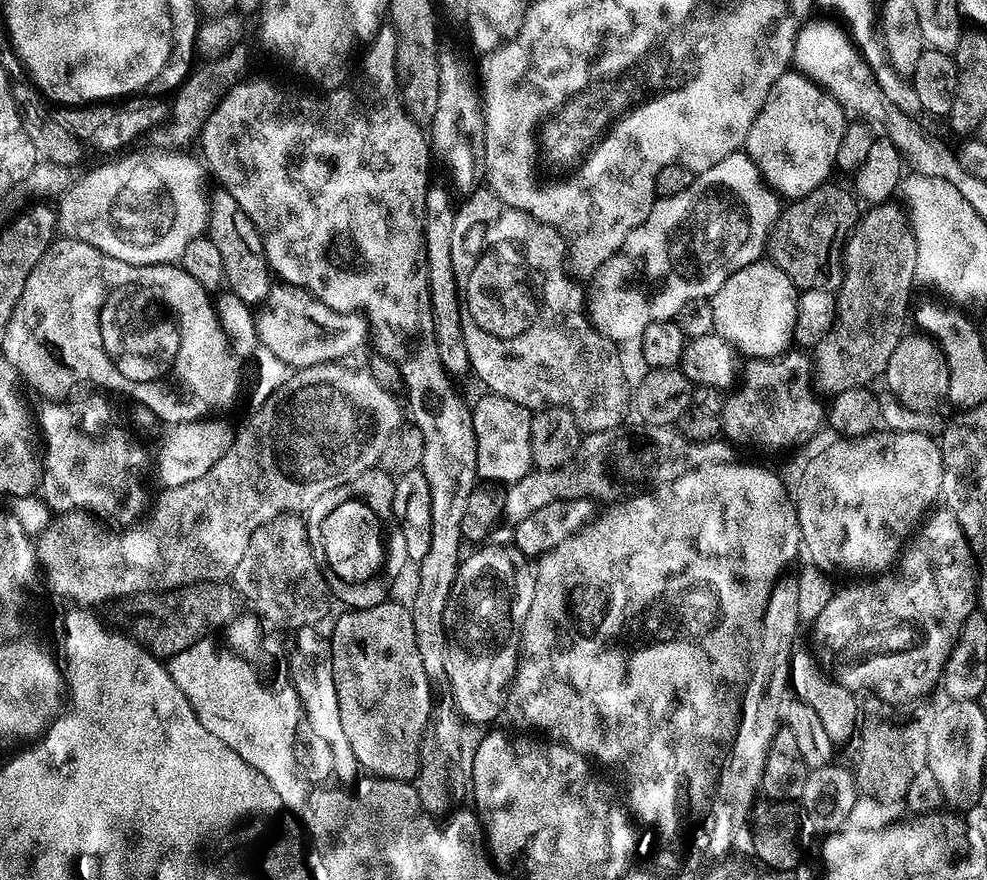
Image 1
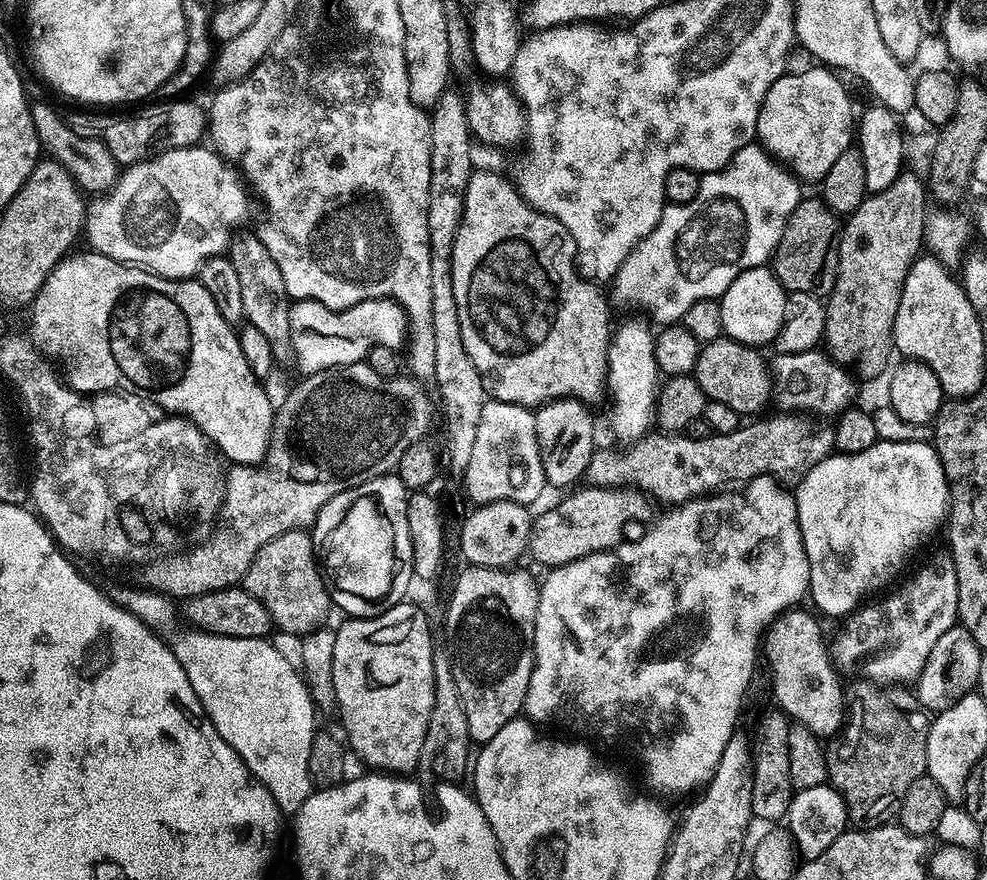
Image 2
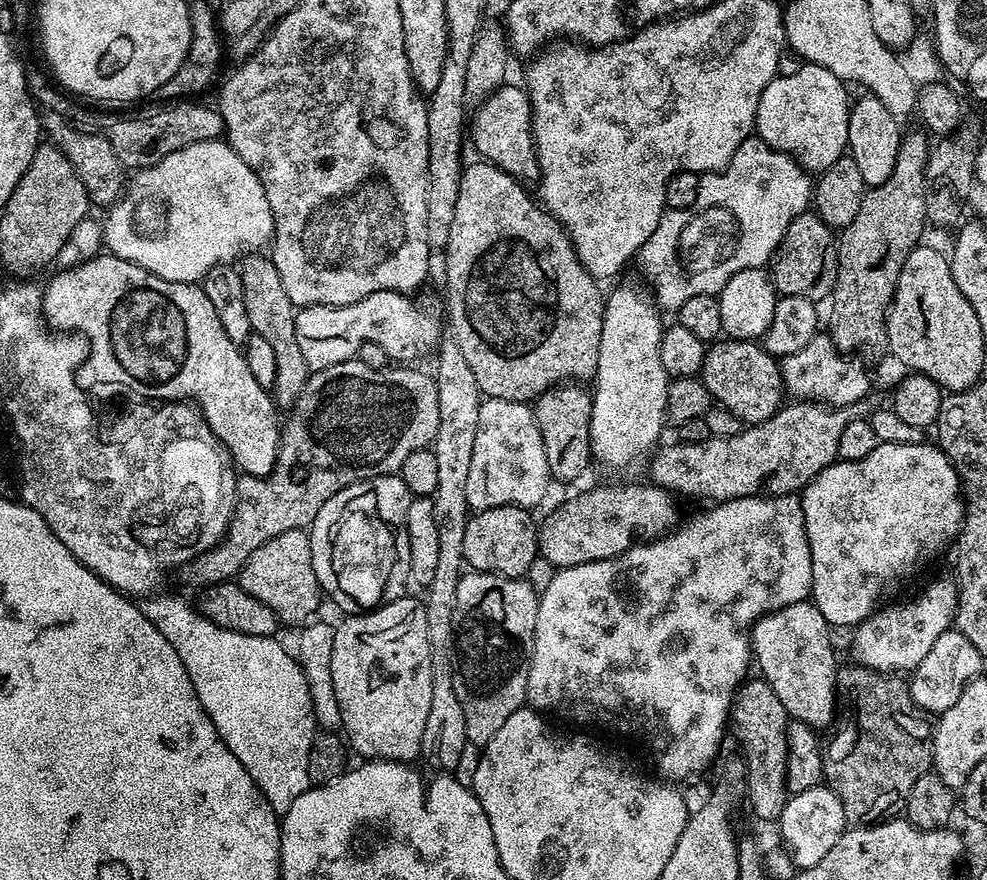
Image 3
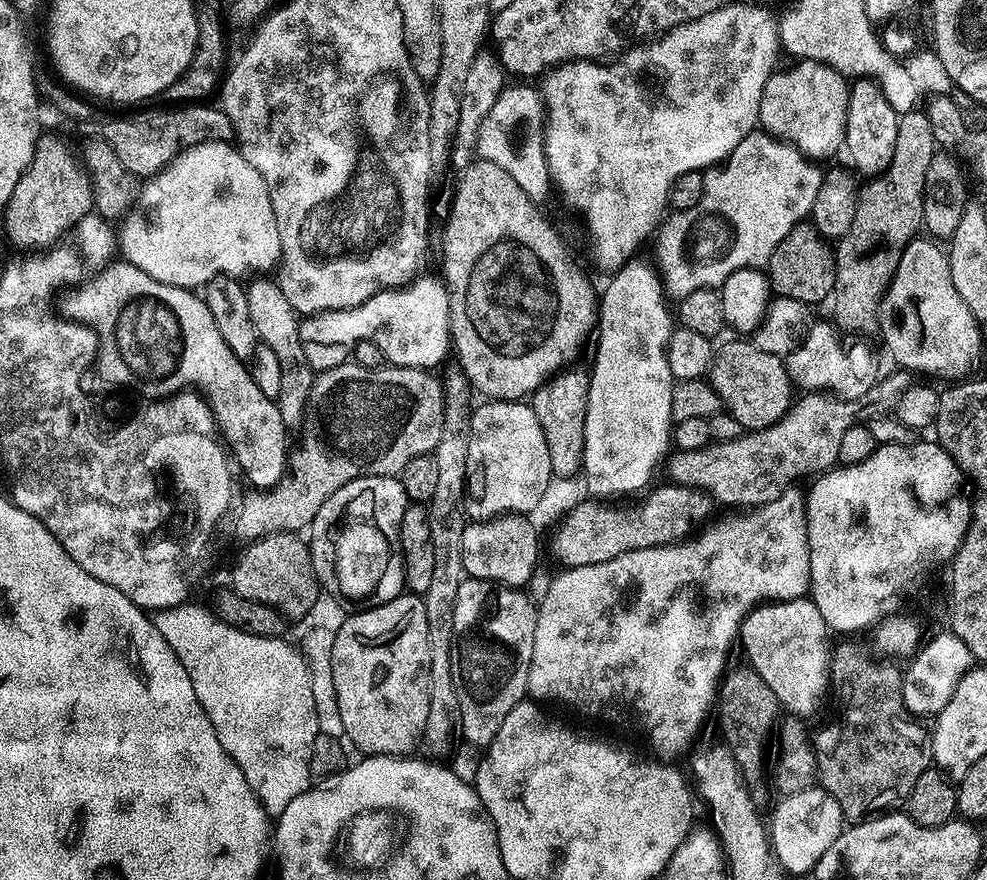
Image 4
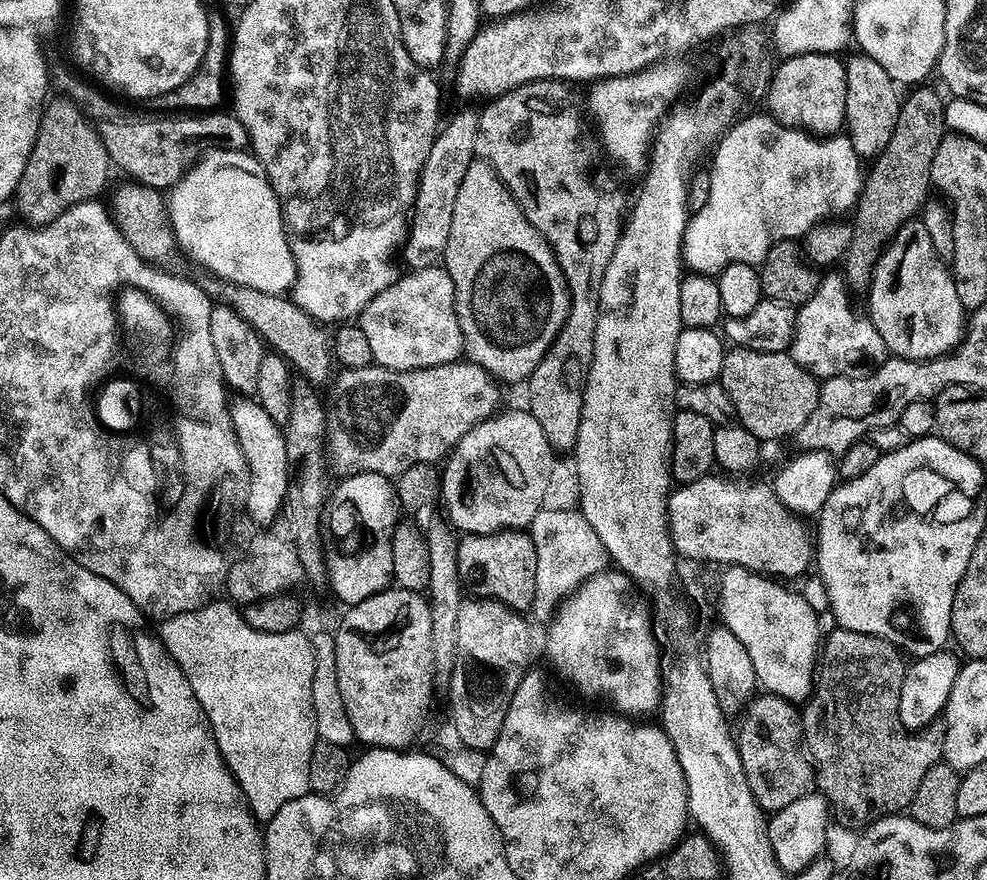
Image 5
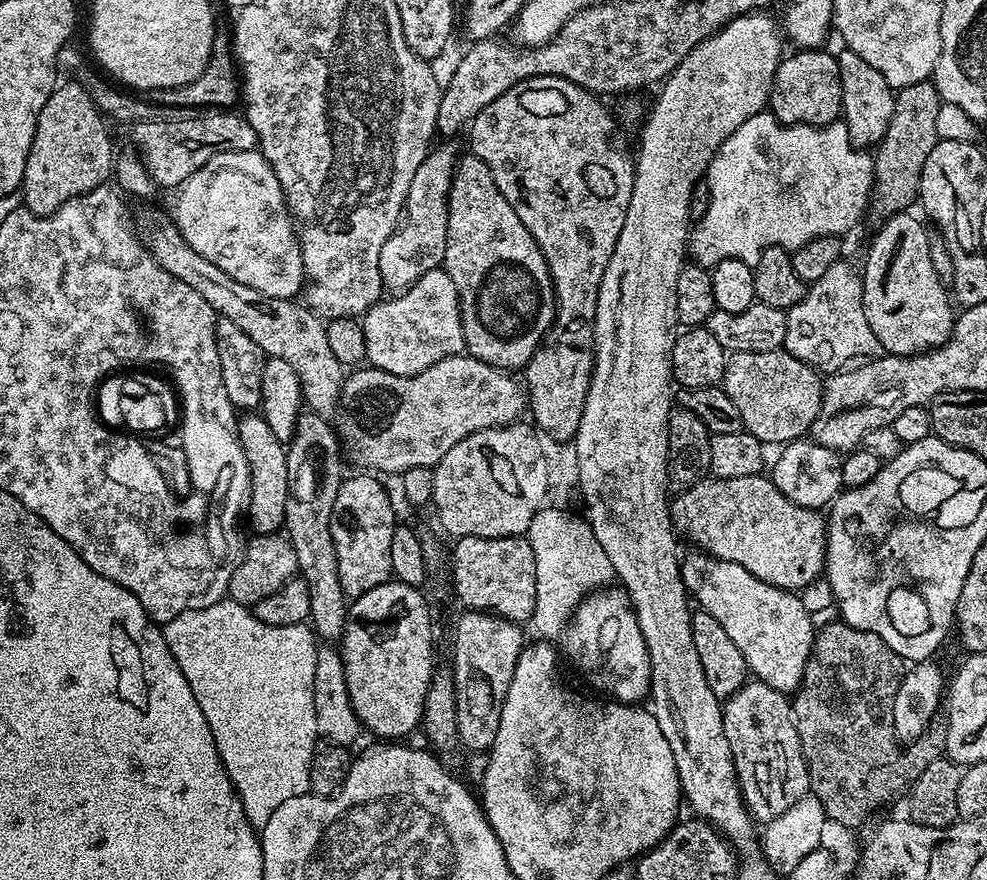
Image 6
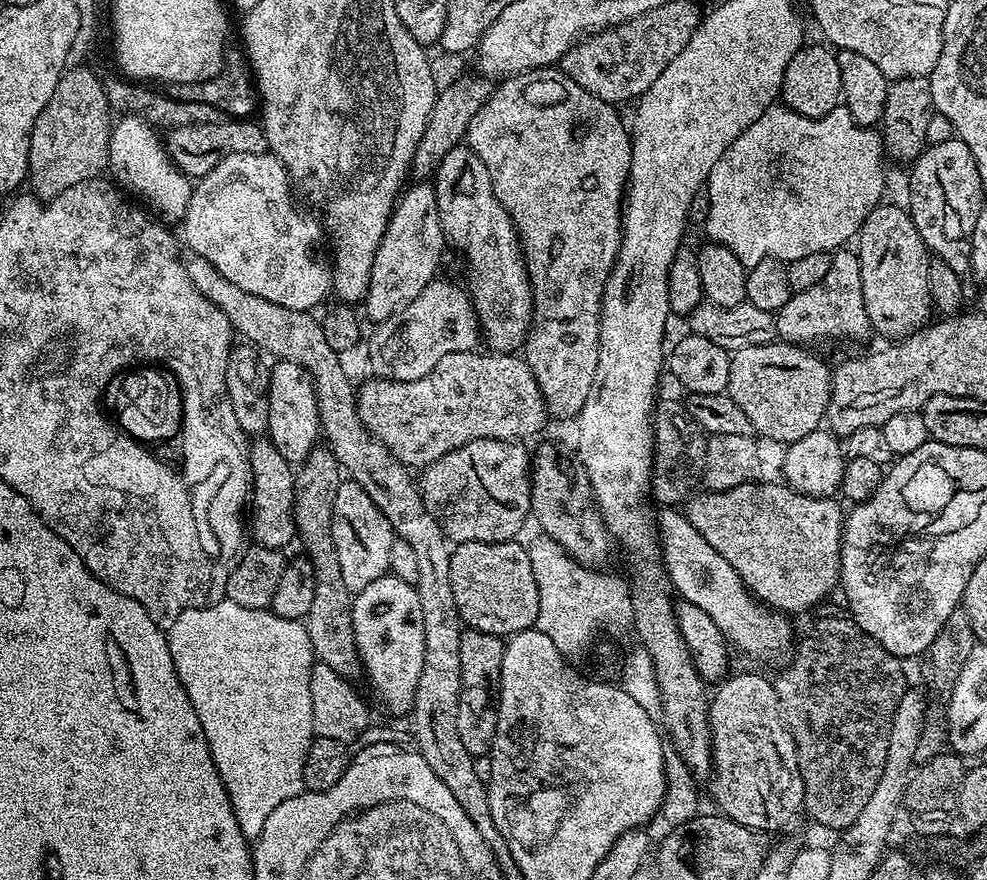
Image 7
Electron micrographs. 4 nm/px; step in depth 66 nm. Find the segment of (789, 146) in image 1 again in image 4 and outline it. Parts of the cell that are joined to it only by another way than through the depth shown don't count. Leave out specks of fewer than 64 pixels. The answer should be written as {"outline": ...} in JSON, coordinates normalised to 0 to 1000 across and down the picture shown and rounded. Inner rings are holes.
{"outline":[[[814,67],[803,73],[803,77],[791,76],[783,82],[776,93],[776,102],[772,102],[769,144],[805,165],[817,177],[834,182],[852,172],[855,163],[861,95],[841,74]]]}

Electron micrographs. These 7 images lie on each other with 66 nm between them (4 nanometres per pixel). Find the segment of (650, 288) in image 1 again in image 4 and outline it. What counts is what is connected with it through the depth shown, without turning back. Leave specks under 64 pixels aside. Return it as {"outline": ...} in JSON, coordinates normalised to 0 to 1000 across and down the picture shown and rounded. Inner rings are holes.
{"outline":[[[773,148],[762,150],[756,157],[752,157],[752,161],[748,161],[748,166],[743,170],[738,181],[733,183],[728,189],[722,189],[713,195],[713,219],[711,220],[711,230],[707,230],[707,234],[703,234],[694,241],[685,241],[678,244],[672,253],[673,261],[669,266],[669,300],[672,317],[675,319],[676,326],[685,331],[686,338],[699,334],[708,327],[728,328],[729,324],[736,320],[736,316],[740,316],[740,311],[744,311],[753,305],[773,306],[778,299],[780,289],[788,280],[788,275],[792,275],[792,270],[796,270],[796,266],[800,266],[800,261],[804,261],[806,256],[820,249],[823,235],[825,234],[825,225],[829,225],[829,218],[835,206],[836,197],[831,193],[832,189],[826,181],[820,180],[803,164],[799,164],[796,159],[791,159],[789,155],[779,153]]]}

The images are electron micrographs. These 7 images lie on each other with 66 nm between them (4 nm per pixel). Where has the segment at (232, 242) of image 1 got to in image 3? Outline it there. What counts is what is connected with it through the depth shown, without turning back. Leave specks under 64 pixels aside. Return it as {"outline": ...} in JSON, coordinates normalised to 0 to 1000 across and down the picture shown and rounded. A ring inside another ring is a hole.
{"outline":[[[267,289],[248,290],[247,301],[242,301],[245,334],[249,339],[249,357],[255,367],[256,378],[270,384],[270,389],[274,389],[278,398],[278,411],[280,413],[278,453],[285,465],[292,466],[306,448],[314,426],[314,419],[310,416],[310,407],[306,407],[306,395],[302,393],[300,355],[290,334],[290,325],[286,325],[286,316],[282,316],[282,307],[276,300],[275,294],[271,290],[263,290]]]}

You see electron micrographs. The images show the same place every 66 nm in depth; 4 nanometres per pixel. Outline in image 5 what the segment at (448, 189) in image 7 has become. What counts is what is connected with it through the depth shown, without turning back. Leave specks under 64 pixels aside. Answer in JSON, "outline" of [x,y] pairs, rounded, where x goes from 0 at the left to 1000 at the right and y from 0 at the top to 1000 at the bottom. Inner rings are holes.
{"outline":[[[478,182],[476,193],[472,193],[468,202],[468,211],[464,211],[460,248],[456,251],[456,270],[448,294],[449,305],[460,320],[464,370],[470,385],[469,403],[504,434],[512,432],[515,436],[523,436],[526,432],[527,435],[534,433],[573,366],[578,347],[575,322],[571,319],[563,290],[551,267],[535,251],[515,213],[491,182]],[[503,282],[511,282],[511,289],[505,289],[505,300],[496,300],[496,323],[478,323],[486,298]]]}

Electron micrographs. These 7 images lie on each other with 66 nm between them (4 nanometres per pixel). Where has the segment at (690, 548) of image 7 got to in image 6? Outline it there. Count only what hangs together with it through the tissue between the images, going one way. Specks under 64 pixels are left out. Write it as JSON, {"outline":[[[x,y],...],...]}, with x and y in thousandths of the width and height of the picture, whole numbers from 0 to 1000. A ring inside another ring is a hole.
{"outline":[[[701,625],[697,633],[692,633],[689,651],[700,681],[704,685],[706,682],[709,685],[706,688],[717,695],[719,702],[727,702],[732,716],[736,716],[744,734],[752,739],[759,765],[784,784],[805,788],[815,769],[828,720],[818,689],[810,682],[812,678],[764,657],[764,652],[752,648],[748,639],[728,636],[708,625]]]}

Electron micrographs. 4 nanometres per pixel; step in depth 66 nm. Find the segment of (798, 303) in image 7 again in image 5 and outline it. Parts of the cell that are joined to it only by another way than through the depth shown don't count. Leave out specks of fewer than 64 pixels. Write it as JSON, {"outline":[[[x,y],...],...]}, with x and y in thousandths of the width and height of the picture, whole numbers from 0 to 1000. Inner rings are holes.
{"outline":[[[836,313],[827,333],[806,350],[806,378],[800,403],[809,416],[828,430],[862,424],[863,417],[874,409],[884,409],[882,413],[891,416],[901,408],[902,401],[898,389],[894,389],[894,380],[890,380],[878,358],[867,359],[859,336],[861,328],[854,313]]]}

